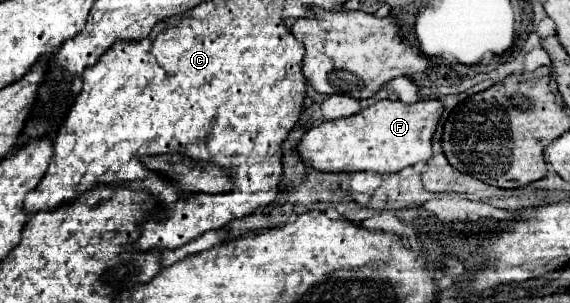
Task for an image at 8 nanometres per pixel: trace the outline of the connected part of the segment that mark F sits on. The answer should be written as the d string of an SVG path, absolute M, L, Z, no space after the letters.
M379 100L353 116L313 126L301 138L297 152L307 166L321 172L399 172L431 158L431 136L441 112L443 108L439 100L421 100L415 104Z

